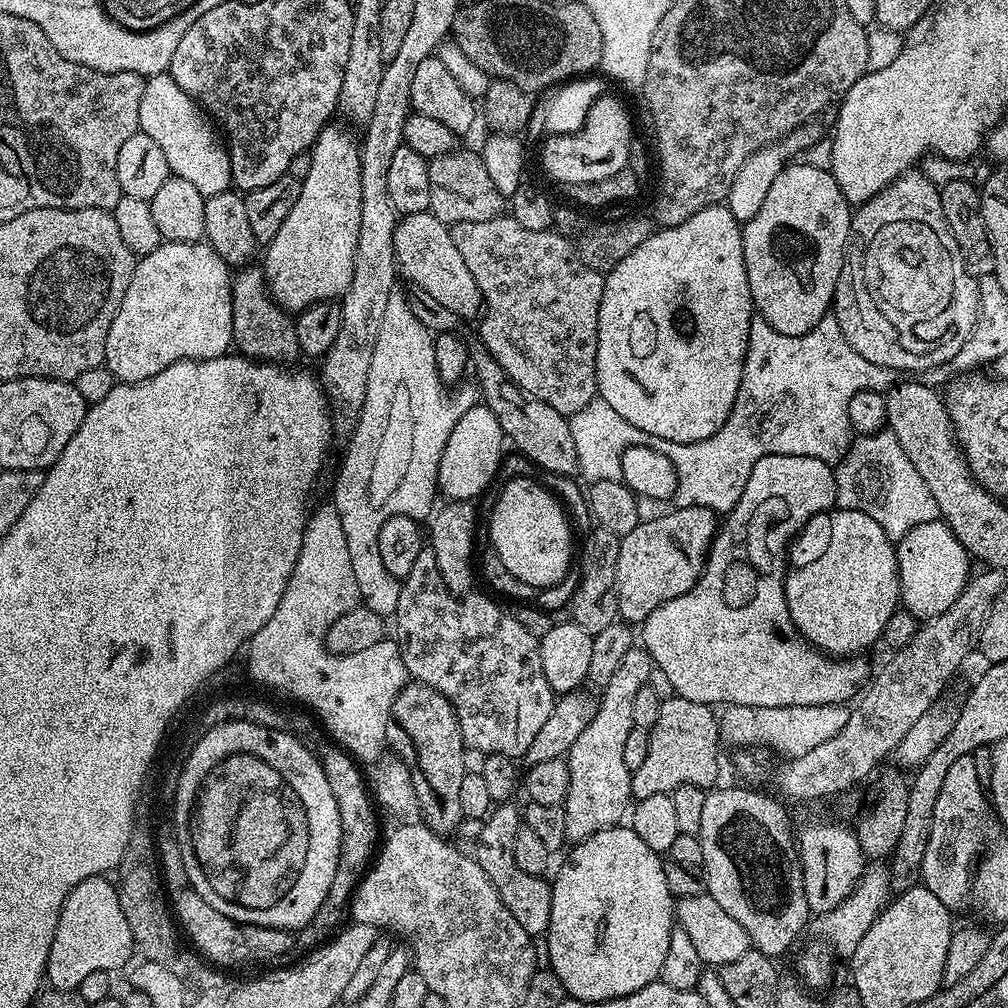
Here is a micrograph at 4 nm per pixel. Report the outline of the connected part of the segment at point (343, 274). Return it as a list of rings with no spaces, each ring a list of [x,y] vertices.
[[[329,126],[322,129],[320,137],[316,139],[314,147],[311,149],[312,157],[310,158],[310,174],[300,181],[300,193],[298,202],[294,202],[294,210],[286,217],[286,222],[278,229],[278,234],[266,246],[268,252],[262,261],[264,269],[264,281],[268,284],[268,292],[276,300],[277,304],[289,314],[298,314],[302,309],[309,308],[311,304],[317,304],[323,300],[333,302],[339,301],[343,297],[345,290],[350,286],[350,278],[354,278],[354,258],[356,257],[356,247],[358,246],[358,222],[362,222],[362,174],[360,173],[360,144],[344,128],[335,128]]]

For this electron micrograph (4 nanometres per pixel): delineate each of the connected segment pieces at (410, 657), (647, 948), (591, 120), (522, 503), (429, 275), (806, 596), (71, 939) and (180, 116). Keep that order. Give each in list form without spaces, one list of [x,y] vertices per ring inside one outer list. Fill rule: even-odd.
[[[424,547],[414,561],[408,576],[403,577],[394,623],[394,639],[409,677],[417,684],[425,684],[442,694],[458,718],[465,749],[479,754],[506,754],[521,758],[528,752],[529,765],[567,757],[578,734],[590,726],[597,701],[587,700],[579,691],[565,692],[552,708],[554,693],[546,674],[542,671],[542,654],[539,639],[526,627],[516,622],[508,610],[500,609],[493,597],[468,594],[457,599],[448,591],[438,570],[431,547]]]
[[[617,826],[607,828],[590,838],[571,845],[572,853],[564,860],[564,865],[556,872],[556,880],[551,881],[552,901],[550,902],[550,926],[546,933],[548,940],[548,960],[550,971],[558,974],[565,993],[574,1000],[589,1000],[597,1004],[603,1000],[613,1000],[634,994],[642,990],[642,986],[654,984],[659,981],[662,961],[666,958],[666,949],[670,947],[670,934],[674,927],[674,897],[672,891],[666,886],[666,874],[663,873],[664,861],[661,853],[650,850],[642,838],[631,826]]]
[[[612,94],[600,96],[590,106],[585,122],[577,132],[549,135],[542,145],[540,160],[544,163],[544,172],[550,179],[557,180],[557,185],[602,182],[602,178],[610,178],[610,174],[618,174],[629,167],[632,120],[628,117],[628,108]]]
[[[536,478],[509,480],[503,487],[488,520],[490,546],[514,578],[539,588],[557,584],[569,575],[571,568],[568,567],[574,564],[574,528],[564,505]]]
[[[419,212],[409,216],[400,216],[394,230],[394,254],[399,271],[415,287],[426,290],[442,306],[454,310],[462,318],[479,317],[482,312],[482,297],[474,274],[466,270],[462,254],[454,247],[452,229],[443,224],[432,212]]]
[[[836,508],[809,518],[788,550],[788,569],[784,578],[786,606],[794,626],[813,648],[833,658],[852,658],[883,634],[900,603],[900,575],[896,544],[873,518],[854,510]]]
[[[105,875],[86,878],[68,892],[63,903],[47,956],[45,979],[51,988],[77,991],[79,984],[92,971],[115,973],[134,953],[133,935],[118,901],[115,883]]]
[[[168,72],[149,76],[144,81],[142,106],[138,106],[140,131],[154,138],[168,163],[168,171],[178,178],[186,178],[205,198],[222,194],[233,187],[232,167],[221,133],[214,127],[207,112],[174,82]]]

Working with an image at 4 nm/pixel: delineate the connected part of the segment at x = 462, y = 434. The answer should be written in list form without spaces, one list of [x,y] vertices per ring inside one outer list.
[[[477,402],[470,410],[466,410],[466,414],[462,414],[462,418],[458,418],[454,430],[450,430],[450,438],[446,438],[436,479],[439,495],[448,496],[444,498],[449,501],[475,501],[475,496],[482,495],[488,483],[497,479],[500,462],[505,455],[506,437],[502,426],[498,426],[498,418],[494,418],[494,410],[490,410],[483,402]]]

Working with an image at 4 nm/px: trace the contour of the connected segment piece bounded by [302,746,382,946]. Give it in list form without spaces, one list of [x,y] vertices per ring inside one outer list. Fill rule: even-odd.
[[[339,746],[331,747],[319,749],[318,759],[324,767],[326,778],[330,782],[330,790],[334,794],[334,802],[338,806],[338,818],[341,825],[340,853],[338,866],[334,870],[334,882],[330,882],[330,890],[322,906],[318,906],[318,914],[314,914],[314,918],[302,930],[303,935],[308,935],[313,940],[311,943],[316,946],[323,945],[345,923],[350,901],[373,863],[378,852],[378,845],[382,840],[380,824],[376,821],[375,810],[372,809],[374,800],[370,795],[369,785],[368,788],[364,785],[364,776],[360,773],[361,765],[345,749]]]

